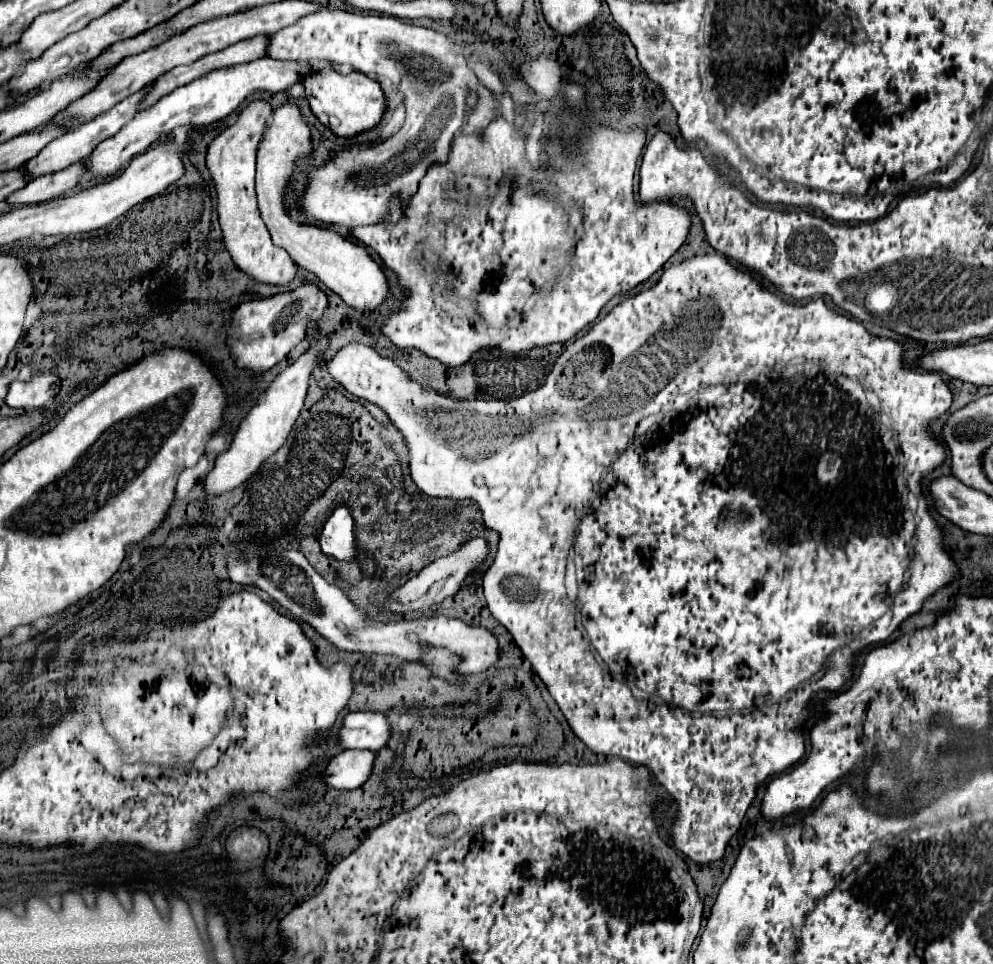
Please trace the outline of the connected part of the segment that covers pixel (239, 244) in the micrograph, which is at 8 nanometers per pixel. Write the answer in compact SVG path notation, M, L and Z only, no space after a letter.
M252 102L238 120L220 132L206 154L206 166L212 174L216 188L216 210L218 222L222 228L224 246L230 252L238 270L248 274L260 284L270 286L288 286L296 278L296 264L290 254L272 242L272 236L260 216L256 190L254 190L254 174L256 174L256 148L264 134L266 118L272 114L268 102Z

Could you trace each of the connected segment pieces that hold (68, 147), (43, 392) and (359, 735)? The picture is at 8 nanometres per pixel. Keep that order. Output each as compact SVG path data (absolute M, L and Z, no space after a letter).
M150 86L142 88L140 92L124 98L124 102L116 104L112 110L106 110L104 114L96 116L94 120L78 126L78 130L70 130L64 138L58 138L56 142L52 142L52 146L48 146L48 150L42 150L36 158L32 158L32 162L26 162L26 172L30 172L32 178L38 178L40 174L50 174L56 170L64 170L64 166L70 166L72 162L80 162L80 158L88 158L92 154L92 150L106 138L112 138L124 124L128 124L134 114L138 112L140 102L144 100L144 96L150 92Z
M50 372L36 374L30 380L14 380L8 386L6 404L10 408L22 408L22 410L42 408L56 398L58 390L60 390L60 378L56 374Z
M350 712L340 728L340 748L380 750L390 740L390 722L382 712Z

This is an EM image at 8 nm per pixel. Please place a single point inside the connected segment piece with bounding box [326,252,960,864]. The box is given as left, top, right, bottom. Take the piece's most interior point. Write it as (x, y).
(719, 503)

